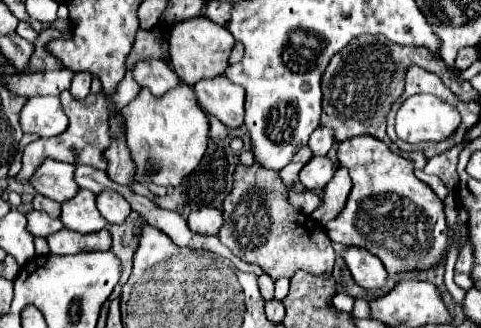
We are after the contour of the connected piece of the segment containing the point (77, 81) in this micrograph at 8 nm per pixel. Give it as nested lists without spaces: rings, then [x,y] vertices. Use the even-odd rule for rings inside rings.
[[[76,72],[72,78],[72,86],[70,92],[74,98],[82,100],[90,94],[90,82],[92,82],[92,74],[90,72]]]

